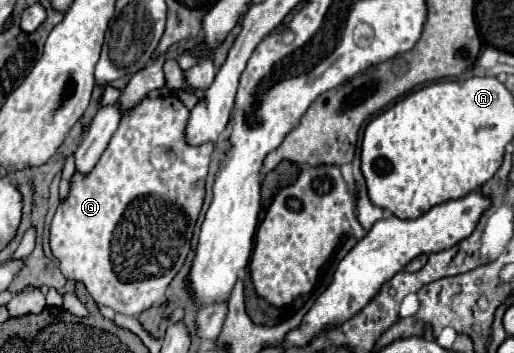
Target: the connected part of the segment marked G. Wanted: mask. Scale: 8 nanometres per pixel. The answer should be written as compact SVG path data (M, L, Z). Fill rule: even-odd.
M168 95L168 97L156 97L156 99L144 99L140 101L128 115L122 117L116 133L112 135L110 139L110 145L108 149L104 151L104 155L100 157L98 165L92 169L90 175L74 175L72 177L72 189L70 189L70 195L66 201L60 203L60 207L56 209L56 215L52 219L52 225L50 225L50 247L52 247L52 253L54 253L54 259L58 259L60 263L60 271L66 279L72 279L72 281L82 281L88 289L88 293L92 295L92 299L102 307L112 307L116 313L122 313L122 315L140 315L142 311L150 309L154 303L158 303L162 297L164 297L164 291L168 287L168 283L174 279L174 275L180 271L180 267L184 265L186 261L186 255L190 251L190 239L192 239L192 231L194 231L194 225L196 225L196 219L198 219L198 213L202 209L202 201L204 201L204 181L206 181L206 173L208 173L208 165L210 165L210 157L212 157L212 151L214 151L214 145L212 143L206 143L206 145L200 145L200 147L190 147L186 145L184 141L184 129L186 129L186 121L188 121L188 109L186 105L176 97L176 95ZM158 145L168 145L168 149L172 149L174 153L174 163L164 169L164 171L158 171L154 169L154 165L150 163L150 153L152 149L156 149Z

